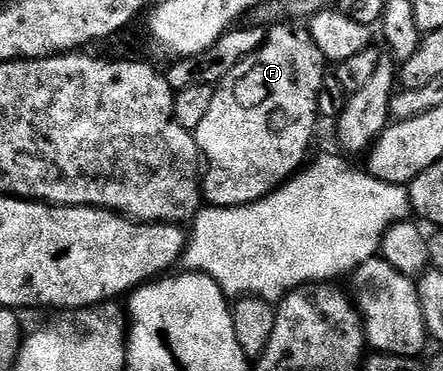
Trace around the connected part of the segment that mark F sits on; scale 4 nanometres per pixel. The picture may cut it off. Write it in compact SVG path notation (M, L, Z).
M292 25L296 26L269 29L264 43L218 83L210 113L194 132L206 159L202 198L208 206L249 206L280 189L305 165L304 157L316 134L316 118L321 117L320 93L326 81L326 60L310 31L303 25Z

